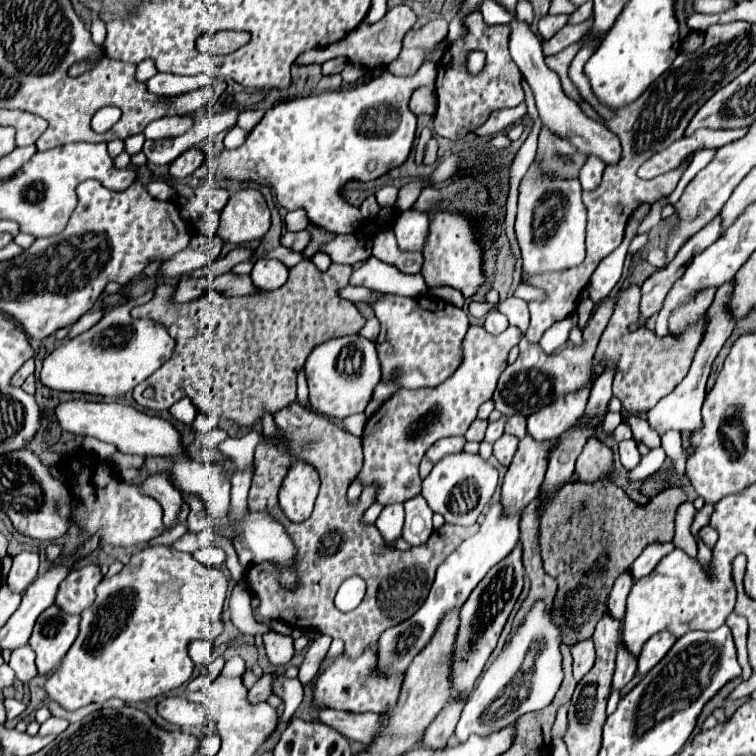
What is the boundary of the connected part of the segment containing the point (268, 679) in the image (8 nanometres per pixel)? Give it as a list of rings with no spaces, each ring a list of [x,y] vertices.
[[[263,674],[257,684],[249,690],[249,700],[251,702],[261,702],[261,700],[267,700],[271,696],[271,684],[275,680],[275,674]]]

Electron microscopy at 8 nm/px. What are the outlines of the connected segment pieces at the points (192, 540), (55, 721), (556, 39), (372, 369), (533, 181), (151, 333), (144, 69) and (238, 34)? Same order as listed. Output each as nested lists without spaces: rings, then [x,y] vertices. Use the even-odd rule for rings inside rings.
[[[187,532],[183,534],[175,544],[173,544],[177,550],[183,550],[183,552],[193,552],[199,548],[199,536],[195,532]]]
[[[51,716],[49,720],[45,720],[45,722],[41,724],[39,734],[41,734],[41,736],[47,736],[47,734],[57,736],[57,734],[61,734],[67,726],[69,726],[69,722],[67,722],[65,718],[55,718],[55,716]]]
[[[589,16],[585,22],[581,24],[567,24],[563,30],[559,30],[551,40],[547,40],[547,44],[543,46],[543,54],[549,56],[549,54],[555,54],[563,48],[567,48],[569,44],[575,44],[579,42],[585,32],[589,30],[589,26],[593,26],[593,16]]]
[[[359,334],[339,336],[335,340],[327,340],[327,344],[317,344],[305,360],[305,374],[311,408],[317,414],[345,418],[349,414],[363,412],[371,400],[373,388],[381,380],[376,344]]]
[[[535,166],[529,168],[519,186],[519,210],[515,232],[523,248],[523,276],[567,270],[585,260],[585,222],[587,212],[581,202],[579,180],[541,178]]]
[[[129,306],[107,312],[99,324],[81,336],[63,342],[51,352],[41,370],[41,382],[63,392],[91,392],[101,396],[121,396],[131,392],[139,382],[149,378],[163,362],[171,358],[175,338],[153,320],[137,320],[129,314]]]
[[[143,60],[143,64],[139,64],[139,70],[137,70],[137,80],[141,82],[147,82],[151,76],[157,74],[157,68],[155,68],[155,62],[153,60]]]
[[[221,30],[221,32],[215,32],[213,36],[203,34],[197,40],[197,50],[209,52],[209,54],[229,54],[239,50],[249,40],[251,40],[251,32],[247,30]]]

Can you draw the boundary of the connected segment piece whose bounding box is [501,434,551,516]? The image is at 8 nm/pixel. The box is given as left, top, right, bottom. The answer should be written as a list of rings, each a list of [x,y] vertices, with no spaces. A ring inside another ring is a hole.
[[[529,434],[519,442],[519,450],[501,486],[501,504],[505,514],[521,514],[523,508],[537,498],[547,470],[549,446],[551,442],[535,444]]]

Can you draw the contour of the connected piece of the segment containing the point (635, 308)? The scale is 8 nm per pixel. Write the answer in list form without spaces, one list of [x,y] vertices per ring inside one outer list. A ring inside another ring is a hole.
[[[629,284],[627,288],[621,288],[617,292],[613,316],[601,334],[595,350],[595,360],[605,362],[603,370],[615,366],[613,394],[621,402],[625,402],[625,410],[641,414],[653,408],[663,396],[667,396],[667,392],[671,392],[679,384],[679,380],[683,380],[683,376],[687,376],[691,360],[695,358],[695,348],[699,348],[699,340],[703,340],[707,312],[701,316],[699,322],[689,324],[679,336],[667,334],[661,338],[645,324],[643,328],[629,332],[629,324],[635,324],[635,320],[639,320],[639,296],[641,288],[637,284]]]

